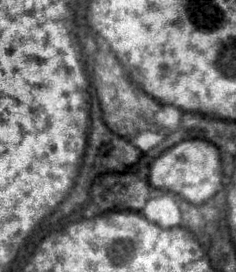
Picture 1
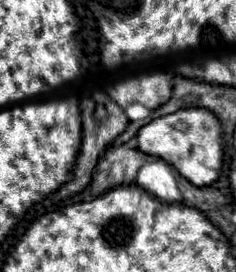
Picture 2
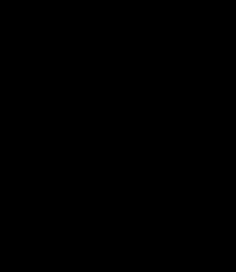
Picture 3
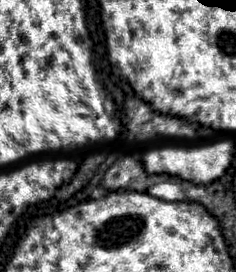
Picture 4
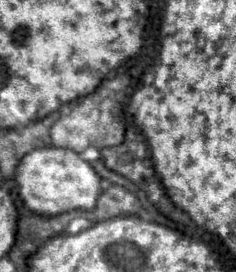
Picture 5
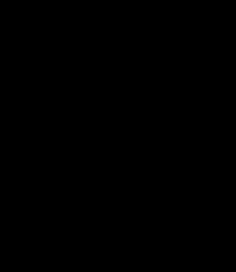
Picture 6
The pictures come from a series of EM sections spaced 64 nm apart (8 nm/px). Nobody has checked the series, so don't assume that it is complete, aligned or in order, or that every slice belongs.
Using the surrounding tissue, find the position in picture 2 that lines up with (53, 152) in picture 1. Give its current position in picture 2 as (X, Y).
(45, 136)

